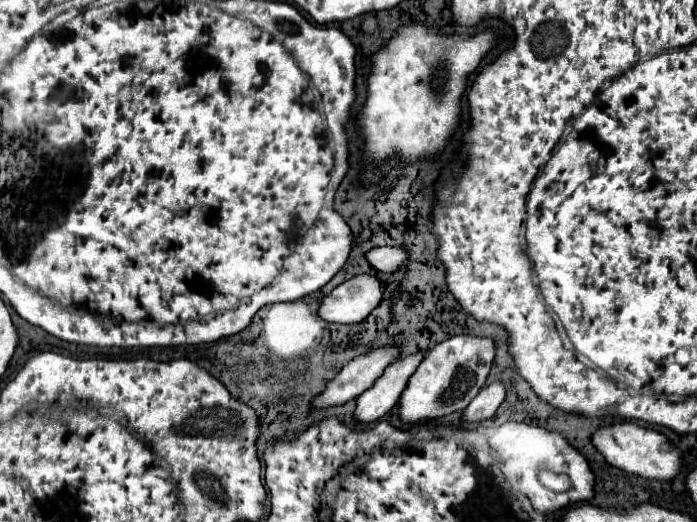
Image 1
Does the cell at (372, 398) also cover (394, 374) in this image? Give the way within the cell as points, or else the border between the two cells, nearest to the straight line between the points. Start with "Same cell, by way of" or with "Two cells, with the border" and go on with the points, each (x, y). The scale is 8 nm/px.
Same cell, by way of (382, 385)

